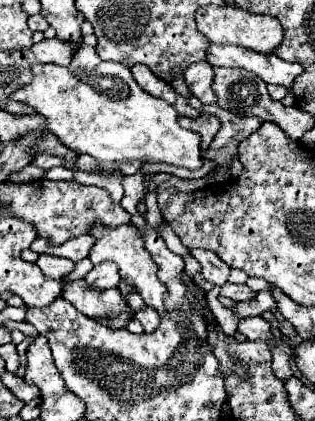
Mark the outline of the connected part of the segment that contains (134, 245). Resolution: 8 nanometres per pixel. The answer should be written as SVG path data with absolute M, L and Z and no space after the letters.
M96 223L92 227L92 235L96 237L96 245L90 251L90 259L94 265L102 263L102 261L114 261L118 265L118 273L122 277L122 281L128 281L128 285L132 285L144 299L146 305L154 307L162 317L166 313L164 307L164 297L168 295L168 287L158 279L158 265L152 263L152 255L144 249L144 239L140 237L140 233L136 233L138 229L134 225L120 225L116 229L104 227L100 223Z

